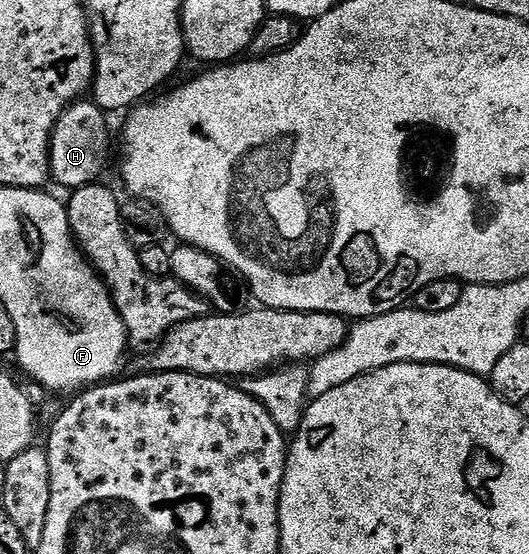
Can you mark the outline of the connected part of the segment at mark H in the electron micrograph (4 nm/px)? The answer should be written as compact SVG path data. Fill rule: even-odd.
M81 99L64 110L63 115L52 132L52 141L48 145L48 171L53 182L57 181L67 191L75 191L87 185L97 184L108 165L108 156L112 153L112 133L108 130L109 118L103 109L92 99Z

